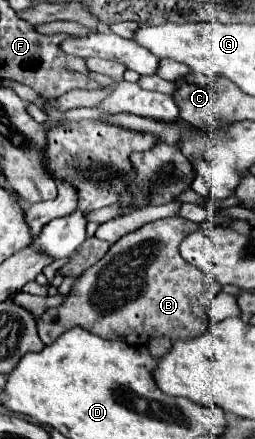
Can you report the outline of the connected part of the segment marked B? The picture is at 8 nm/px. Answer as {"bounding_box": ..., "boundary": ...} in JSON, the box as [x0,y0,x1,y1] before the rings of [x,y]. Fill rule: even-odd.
{"bounding_box":[40,218,222,344],"boundary":[[[164,218],[124,234],[100,262],[80,276],[64,304],[48,308],[40,316],[42,342],[50,344],[74,326],[84,326],[106,340],[130,344],[146,344],[156,336],[176,340],[202,334],[210,326],[210,300],[222,292],[222,286],[180,256],[180,242],[196,230],[200,230],[200,224],[192,220]]]}

